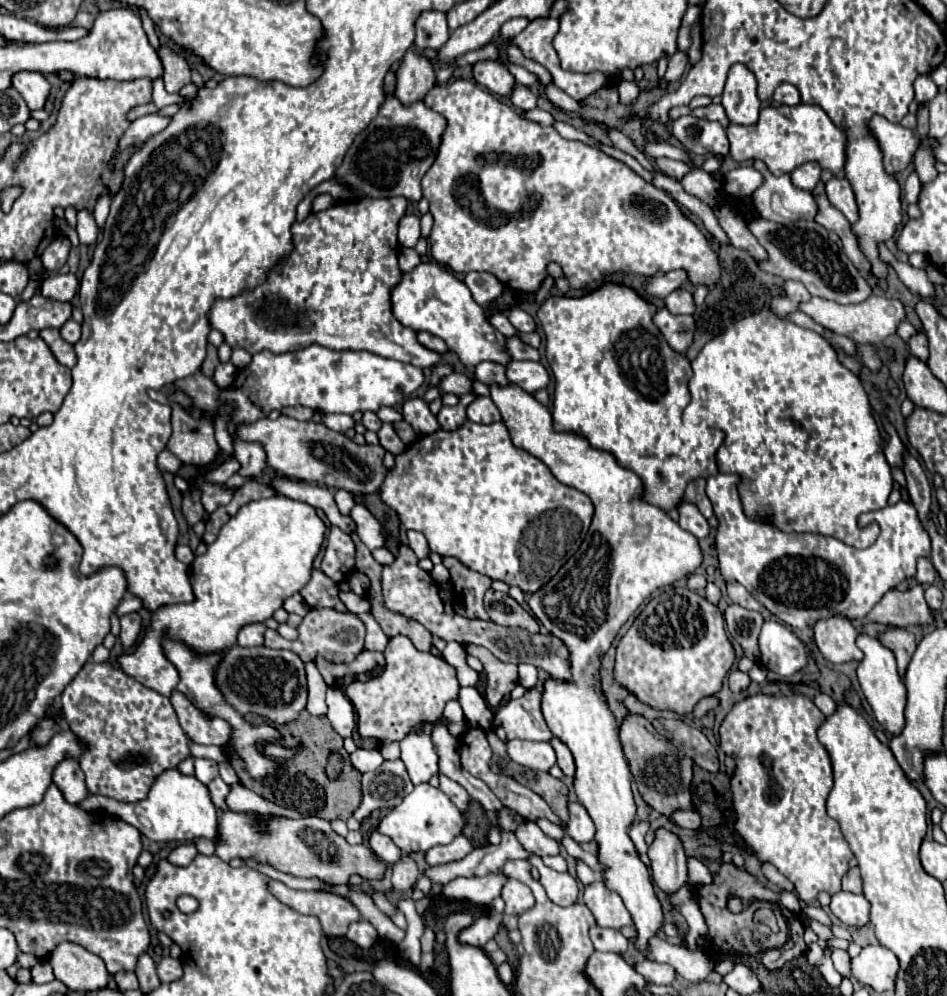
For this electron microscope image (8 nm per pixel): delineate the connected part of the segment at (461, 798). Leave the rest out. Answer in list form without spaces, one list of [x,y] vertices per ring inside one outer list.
[[[440,774],[440,790],[452,798],[452,802],[456,804],[456,808],[464,814],[468,804],[470,804],[470,798],[468,798],[468,792],[458,784],[458,782],[452,782],[450,778],[446,778],[444,774]]]

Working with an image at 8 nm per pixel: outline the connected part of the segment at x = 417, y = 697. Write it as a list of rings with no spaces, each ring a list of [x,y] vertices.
[[[406,636],[390,638],[384,656],[384,672],[366,682],[353,681],[346,688],[346,696],[358,714],[360,736],[392,742],[402,740],[422,720],[438,720],[446,702],[458,698],[460,684],[456,680],[456,670],[446,660],[416,650]]]

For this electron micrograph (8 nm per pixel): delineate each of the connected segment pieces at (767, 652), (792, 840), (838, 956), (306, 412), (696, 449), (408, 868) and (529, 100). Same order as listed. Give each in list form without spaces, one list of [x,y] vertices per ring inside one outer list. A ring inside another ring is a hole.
[[[766,620],[760,632],[760,662],[766,670],[780,676],[792,676],[808,664],[808,652],[802,640],[776,620]]]
[[[756,694],[738,702],[720,726],[720,748],[736,760],[732,796],[738,820],[734,828],[752,846],[760,862],[774,864],[794,886],[804,904],[816,902],[820,892],[840,892],[840,880],[854,856],[836,820],[826,814],[826,798],[832,790],[832,764],[826,748],[818,742],[816,730],[826,716],[804,694],[768,696]]]
[[[832,948],[834,952],[834,968],[842,974],[842,976],[850,976],[850,956],[846,950],[838,950]]]
[[[296,406],[296,408],[282,408],[280,414],[284,416],[290,416],[290,418],[296,418],[296,420],[312,420],[312,410],[310,408],[302,408],[302,406]]]
[[[604,284],[582,298],[554,296],[538,310],[546,334],[546,358],[556,380],[552,408],[554,430],[580,434],[592,448],[610,452],[622,468],[632,470],[642,480],[640,500],[668,512],[684,500],[684,490],[690,480],[718,474],[716,452],[724,434],[718,430],[694,432],[682,422],[682,412],[690,402],[688,380],[692,368],[684,354],[670,350],[668,342],[654,326],[652,316],[652,304],[634,290],[618,284]]]
[[[402,854],[400,862],[396,862],[392,866],[392,888],[396,894],[406,894],[414,888],[418,880],[418,868],[416,868],[416,862],[408,856],[408,854]]]
[[[516,86],[514,92],[510,94],[510,100],[518,110],[534,110],[536,108],[536,96],[526,86]]]

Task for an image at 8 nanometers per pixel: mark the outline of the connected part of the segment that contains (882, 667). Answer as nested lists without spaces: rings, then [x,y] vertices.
[[[862,634],[858,638],[858,648],[864,652],[864,660],[858,666],[858,680],[862,686],[862,692],[874,712],[876,722],[884,728],[884,732],[892,734],[892,736],[900,736],[902,728],[904,728],[904,708],[906,708],[906,688],[904,682],[898,676],[896,670],[896,660],[894,654],[884,648],[876,638]]]

